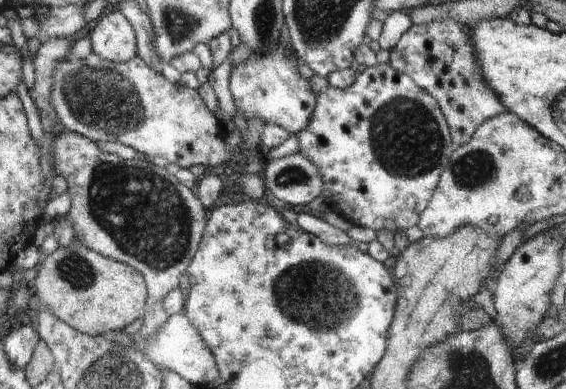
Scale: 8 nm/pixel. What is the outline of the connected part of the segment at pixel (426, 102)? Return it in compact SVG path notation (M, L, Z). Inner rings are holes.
M390 62L363 68L356 77L355 83L351 83L345 89L337 89L329 86L324 91L319 92L316 95L314 115L311 117L309 125L297 132L295 137L297 137L297 143L299 143L299 153L305 159L309 157L315 163L315 167L317 167L317 171L319 171L319 175L321 175L321 179L323 180L323 191L327 191L330 197L333 197L333 204L341 211L340 215L345 217L353 225L369 227L369 229L373 229L376 232L381 231L381 229L387 229L387 231L395 233L395 231L405 231L409 227L417 226L419 217L421 217L423 210L427 207L442 177L443 170L449 163L450 155L455 148L452 145L453 140L451 139L448 123L437 100L424 89L421 89L407 74L395 71L391 67Z

